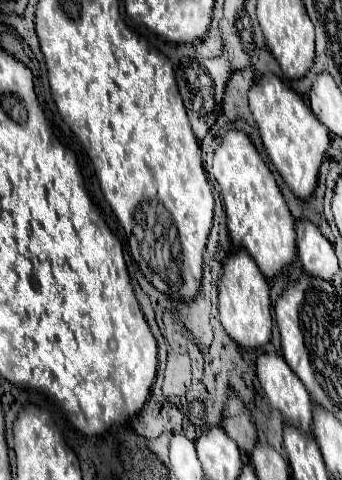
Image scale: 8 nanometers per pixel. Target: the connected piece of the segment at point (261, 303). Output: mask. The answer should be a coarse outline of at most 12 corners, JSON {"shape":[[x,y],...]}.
{"shape":[[246,248],[222,264],[220,322],[242,348],[270,342],[270,288]]}

